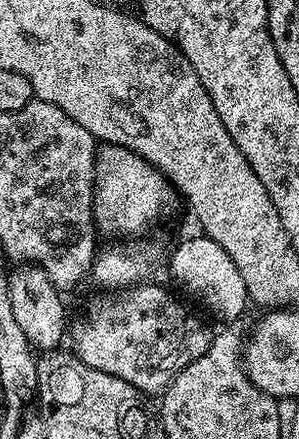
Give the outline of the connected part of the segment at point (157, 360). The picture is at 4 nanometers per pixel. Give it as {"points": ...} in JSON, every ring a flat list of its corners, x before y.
{"points":[[139,284,92,302,82,321,72,331,73,350,82,363,126,381,144,395,165,392,175,376,207,352,214,336,212,330,202,320,196,319,168,290,152,284]]}

